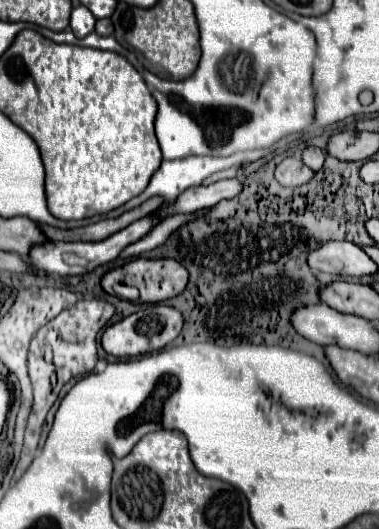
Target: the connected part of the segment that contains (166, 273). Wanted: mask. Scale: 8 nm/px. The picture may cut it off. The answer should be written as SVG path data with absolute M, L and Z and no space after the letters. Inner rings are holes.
M138 258L122 268L110 270L102 278L102 288L108 294L114 294L114 284L128 284L140 290L140 300L146 304L162 302L184 292L188 284L188 270L170 258L164 260L146 260Z

